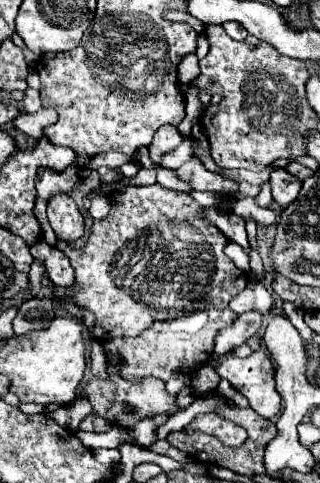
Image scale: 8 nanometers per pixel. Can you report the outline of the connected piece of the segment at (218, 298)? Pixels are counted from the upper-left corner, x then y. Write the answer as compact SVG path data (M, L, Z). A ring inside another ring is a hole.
M160 183L144 187L128 185L126 189L116 191L112 195L112 211L108 217L94 221L86 247L72 249L62 241L56 243L56 247L66 253L76 271L76 285L70 289L56 287L56 297L68 297L74 305L86 307L96 315L96 327L92 333L98 341L114 337L136 337L156 321L174 319L206 307L226 307L230 299L244 291L248 277L224 255L222 249L228 239L216 225L201 217L202 211L204 207L190 195L170 191ZM172 223L188 223L192 231L188 231L188 237L174 237L168 229Z

